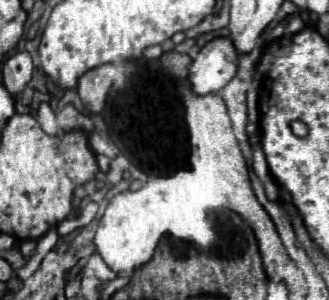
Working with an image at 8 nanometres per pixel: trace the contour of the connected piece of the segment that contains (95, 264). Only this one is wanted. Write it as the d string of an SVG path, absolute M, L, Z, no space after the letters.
M92 254L92 256L90 256L90 260L88 260L88 270L90 270L90 274L94 274L94 276L96 276L98 280L102 280L102 282L108 282L108 280L114 280L114 278L116 278L116 272L110 270L98 254Z

